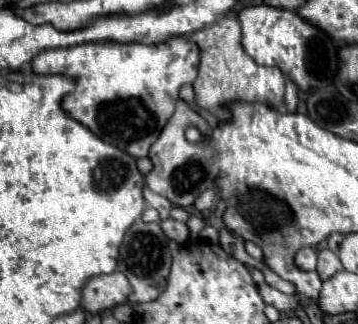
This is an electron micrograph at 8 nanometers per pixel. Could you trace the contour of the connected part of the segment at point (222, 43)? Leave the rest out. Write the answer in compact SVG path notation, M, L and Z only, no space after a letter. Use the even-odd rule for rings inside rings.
M224 16L212 26L206 26L190 36L202 54L200 54L200 72L194 82L196 104L208 112L212 112L220 122L228 120L228 106L232 102L262 102L270 104L270 108L278 108L284 104L284 74L274 66L266 68L256 64L240 44L240 22L232 16Z

